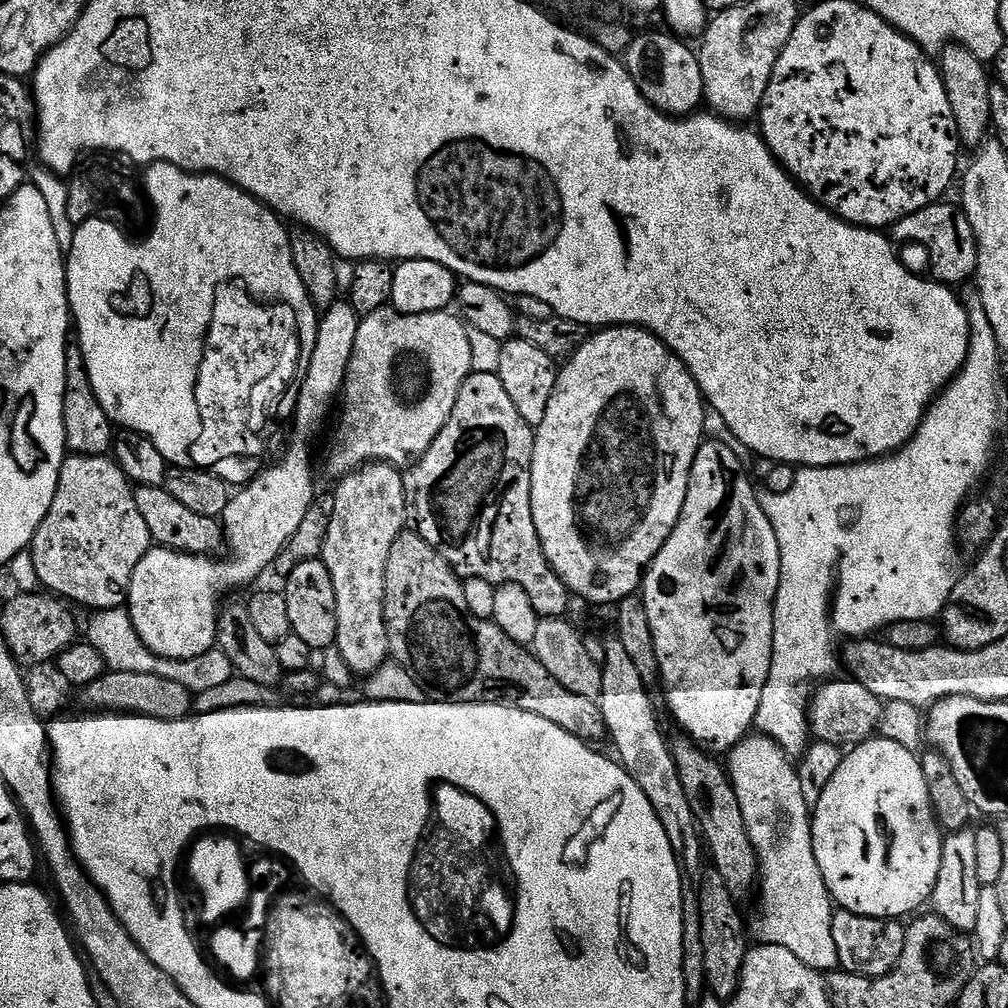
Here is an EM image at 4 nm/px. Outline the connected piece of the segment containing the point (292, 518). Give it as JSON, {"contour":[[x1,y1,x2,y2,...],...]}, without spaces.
{"contour":[[347,302,332,304,319,317,314,350,307,353,307,368,298,384,296,441,289,446,280,464,265,467,237,491,240,492,237,496,235,493,229,499,222,517,226,548,232,551,228,560,188,556,185,552,153,546,142,562,138,562,130,582,126,611,134,622,134,630,138,630,138,638,142,638,154,654,185,660,198,658,198,654,217,647,220,599,235,588,254,583,264,568,271,569,280,551,294,538,294,530,298,530,302,518,306,518,306,510,318,495,312,481,312,456,308,453,307,440,314,439,323,430,332,407,334,412,341,399,361,319,354,306]]}

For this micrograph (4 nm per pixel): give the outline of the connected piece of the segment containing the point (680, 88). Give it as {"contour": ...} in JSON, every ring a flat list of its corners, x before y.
{"contour":[[644,32,629,39,622,60,628,69,634,86,654,106,669,118,691,116,696,107,704,104,704,83,699,55,687,48,685,41,675,34,664,32]]}

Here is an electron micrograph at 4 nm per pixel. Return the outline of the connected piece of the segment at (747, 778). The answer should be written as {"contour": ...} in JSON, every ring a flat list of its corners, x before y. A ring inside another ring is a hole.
{"contour":[[756,734,751,738,736,745,732,749,726,760,726,768,730,773,730,779,734,786,734,794,738,794,740,805,742,806,742,818,746,818,746,834,750,834,750,842,754,844,754,854,758,858,758,866,760,867,760,875,758,877,758,896,760,892,760,913,756,916,756,921,751,921,750,928,754,933,755,939,762,944,773,944,774,946,782,946,786,950,790,950,792,954,807,968,814,969,824,974,829,971,835,971,839,964,837,947,834,941,832,914,834,911,834,901,828,892,825,879,822,878,821,871,818,867,818,858,814,858,813,834,812,834,812,817,810,815,810,807,806,800,802,798,801,783,799,782,799,774,797,765,783,752,783,750,774,743,769,742,765,737]]}

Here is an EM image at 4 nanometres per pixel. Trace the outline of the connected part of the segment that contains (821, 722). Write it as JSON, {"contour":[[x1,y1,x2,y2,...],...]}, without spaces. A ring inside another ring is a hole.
{"contour":[[836,678,823,683,809,703,809,731,819,742,839,748,853,748,871,739,883,723,885,705,876,695,870,693,851,678]]}

